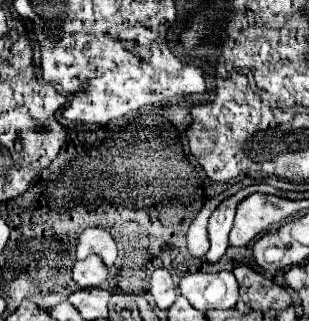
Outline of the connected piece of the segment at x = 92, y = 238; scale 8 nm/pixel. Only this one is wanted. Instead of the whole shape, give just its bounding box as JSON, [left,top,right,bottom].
[76,227,116,267]

